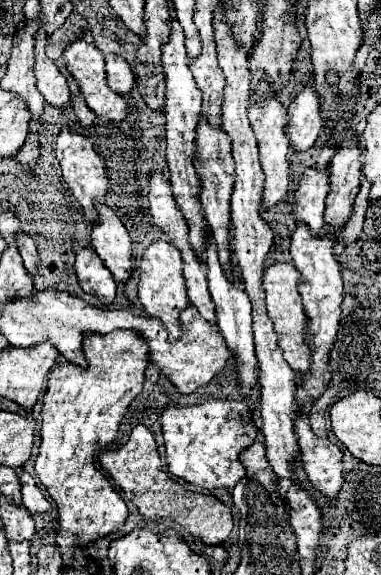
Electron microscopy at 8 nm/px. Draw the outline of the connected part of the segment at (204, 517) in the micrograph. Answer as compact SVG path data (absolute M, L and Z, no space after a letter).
M138 424L132 430L130 440L122 448L102 452L100 464L114 478L114 482L128 494L128 498L136 504L136 508L144 516L144 520L152 522L158 518L160 520L170 518L170 520L178 522L180 526L188 526L188 532L194 538L200 538L208 546L222 544L222 540L230 534L230 530L232 530L230 506L222 504L214 496L188 492L188 490L184 490L184 486L180 482L176 482L174 478L168 478L168 472L164 472L164 468L162 468L154 436L146 426Z

